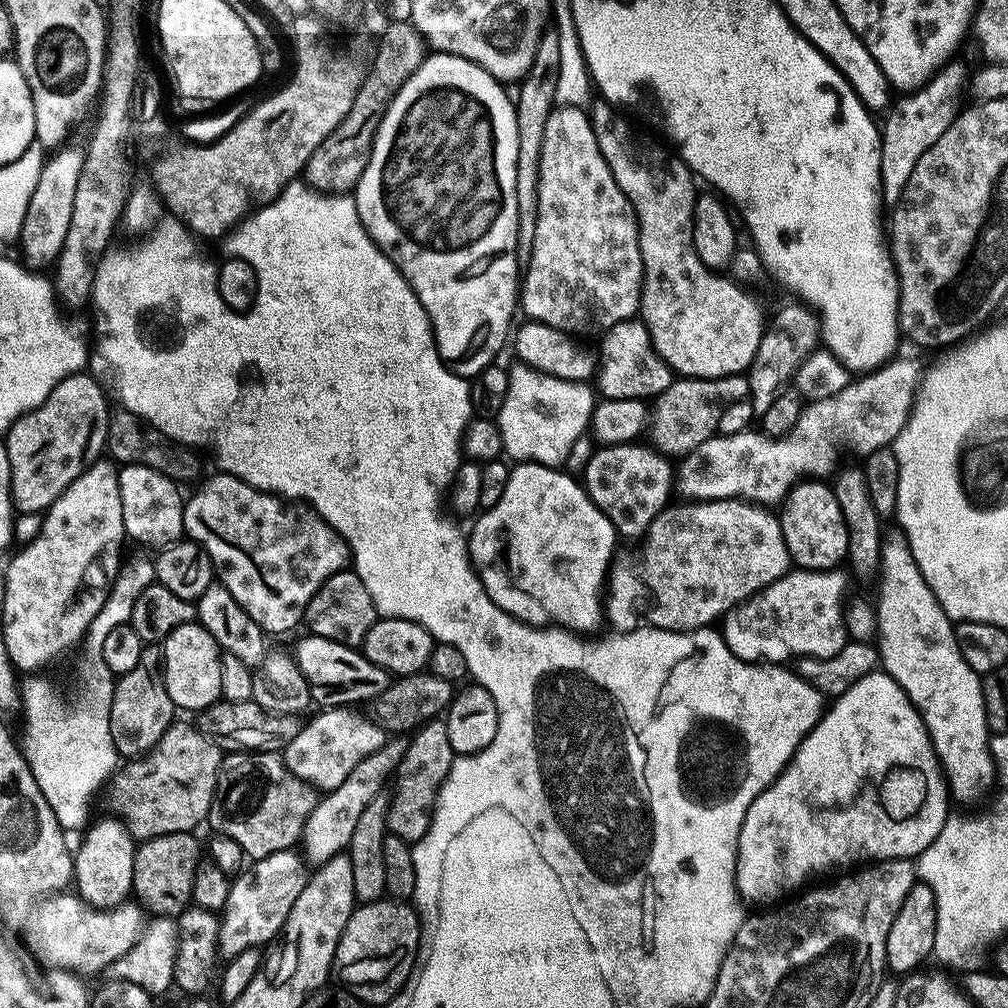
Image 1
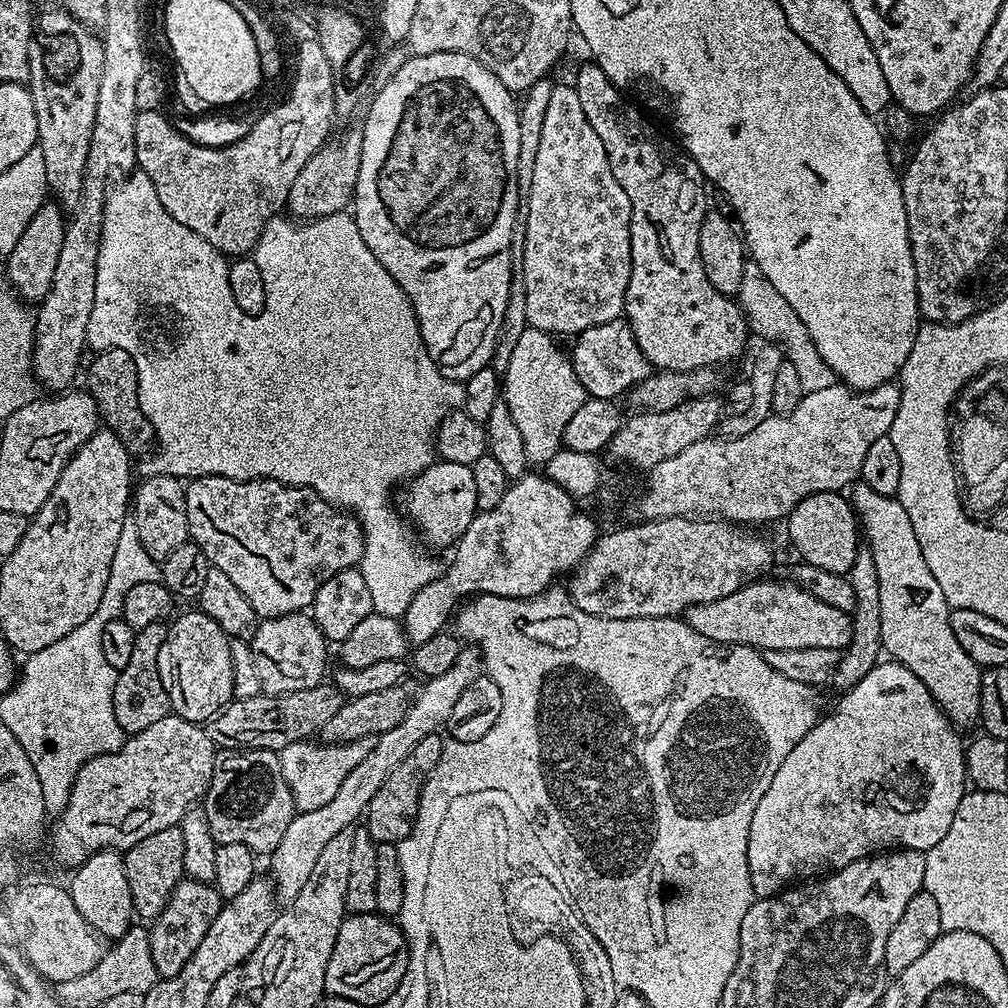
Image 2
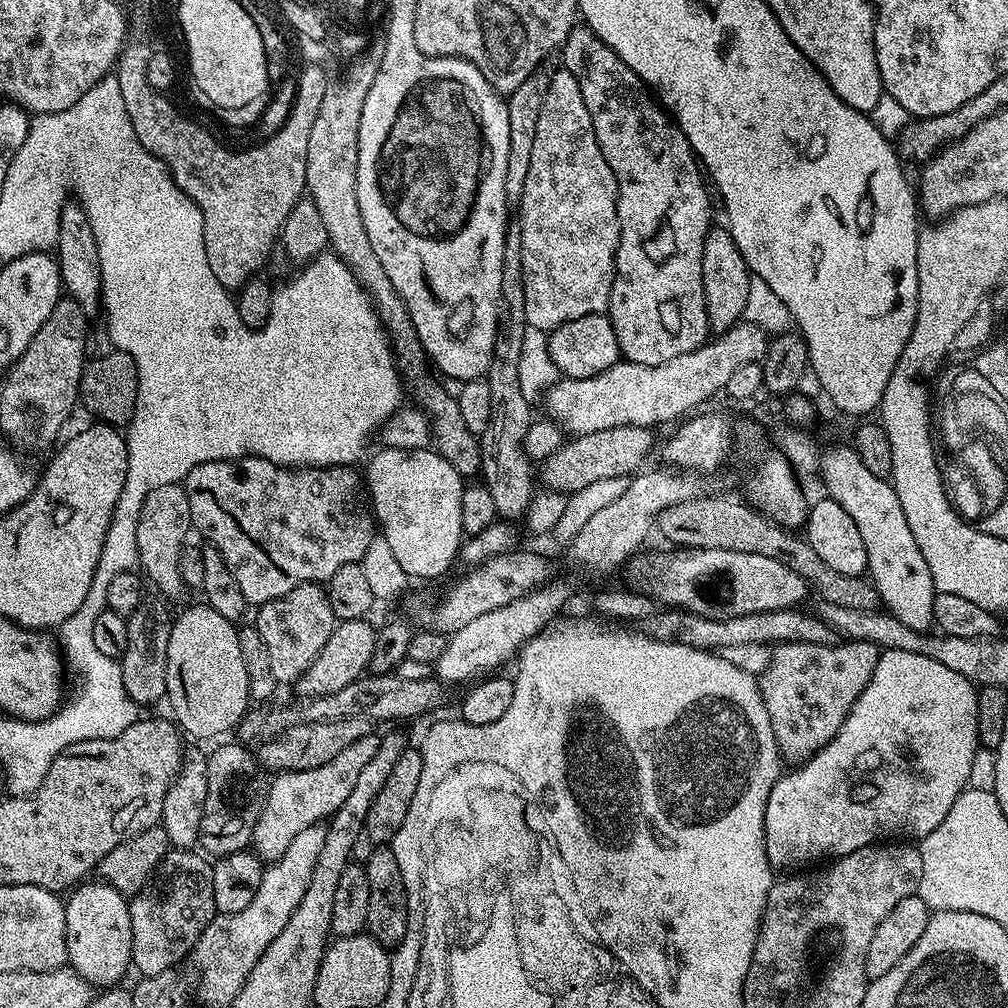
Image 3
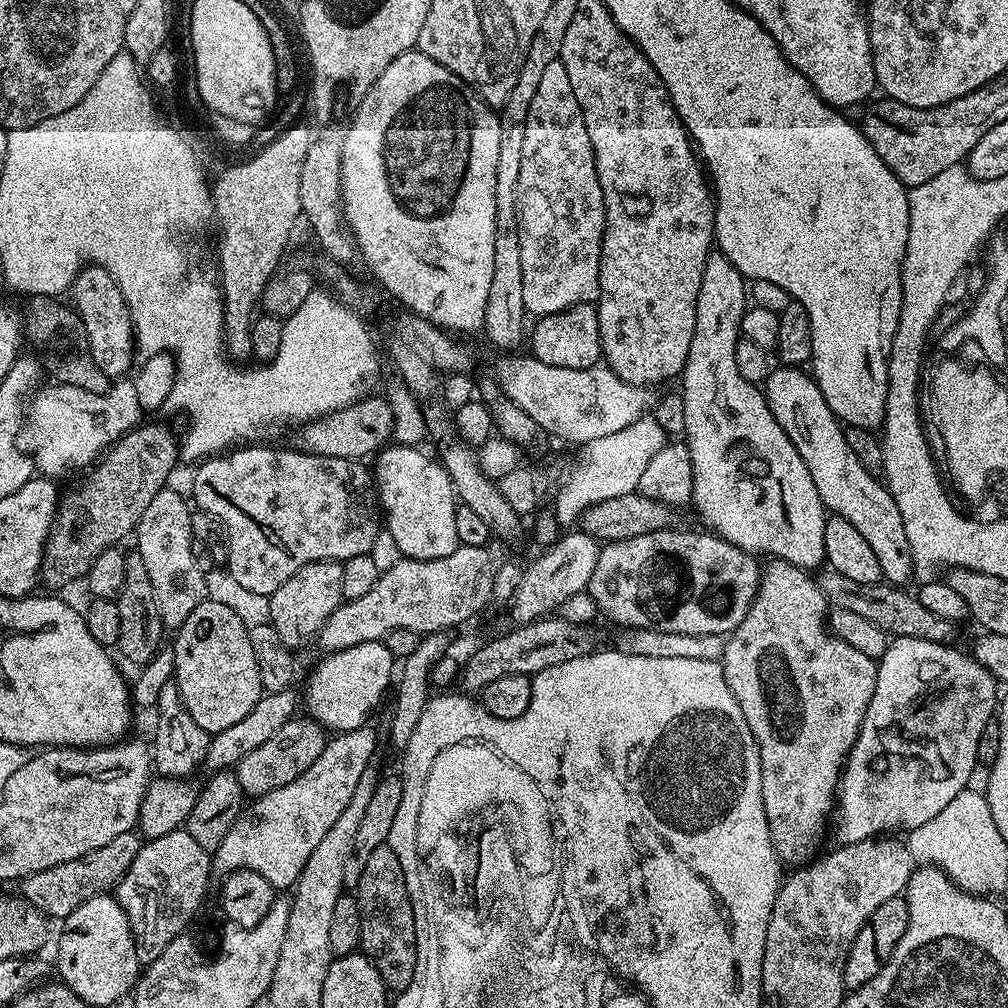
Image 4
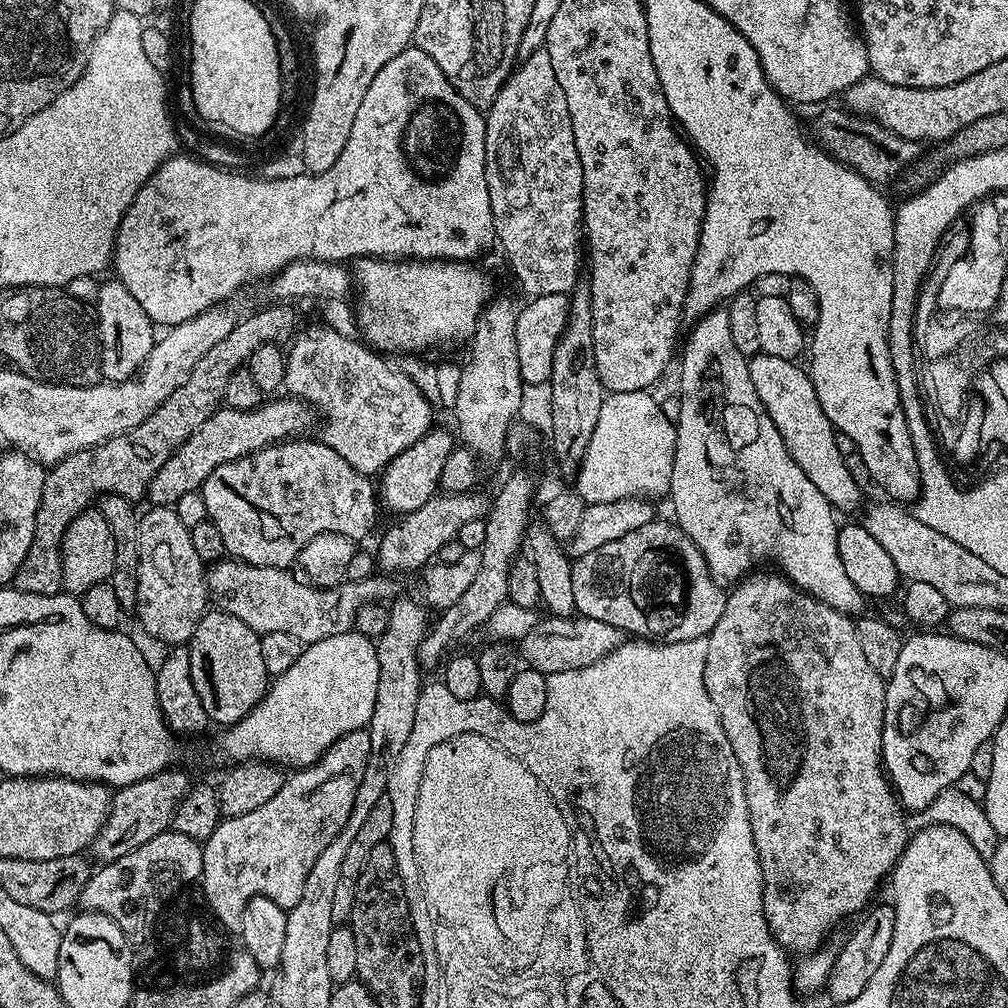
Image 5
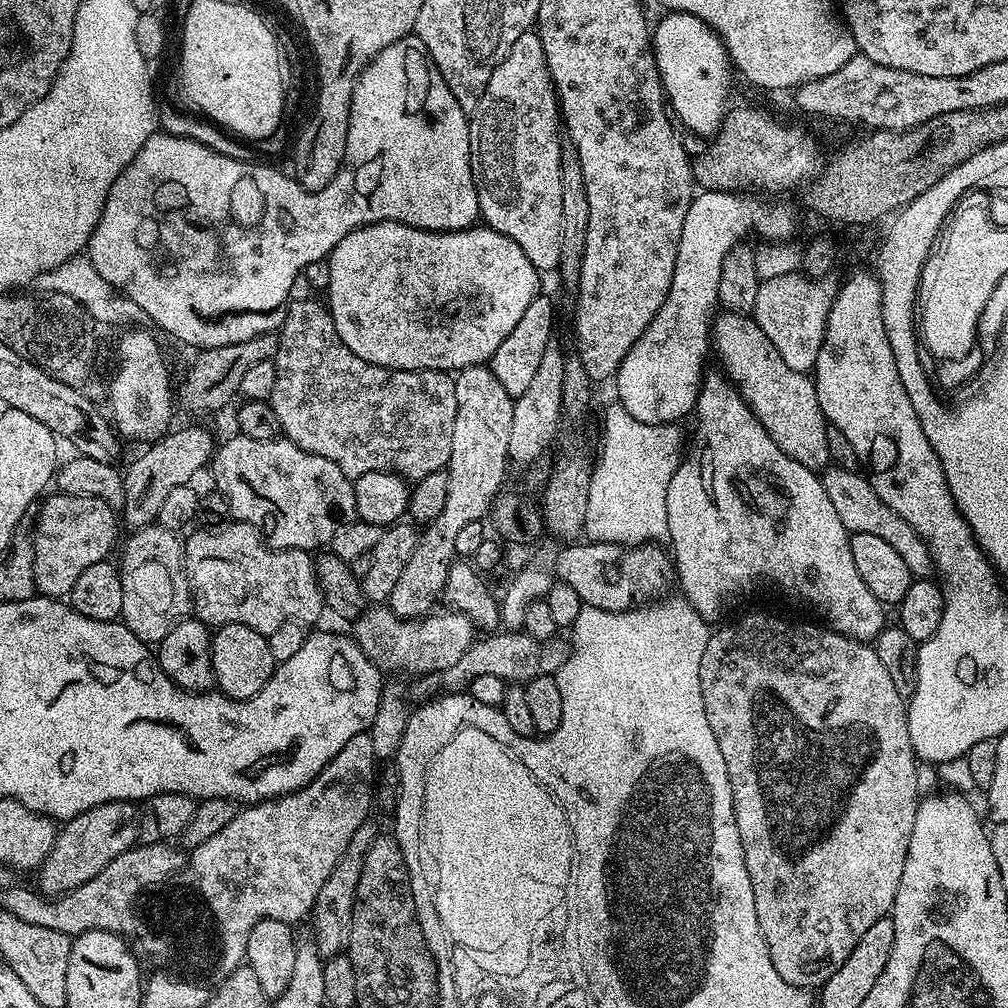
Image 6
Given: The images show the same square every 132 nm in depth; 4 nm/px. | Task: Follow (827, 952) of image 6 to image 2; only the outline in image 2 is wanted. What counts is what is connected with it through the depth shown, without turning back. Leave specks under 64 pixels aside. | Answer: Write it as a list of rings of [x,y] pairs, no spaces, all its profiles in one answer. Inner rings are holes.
[[[861,548],[856,552],[854,564],[846,573],[850,586],[853,587],[855,606],[851,612],[852,641],[842,652],[836,673],[831,678],[833,685],[837,684],[840,690],[847,690],[862,682],[866,674],[882,660],[882,614],[881,603],[878,595],[878,570],[875,569],[873,554],[867,548]]]

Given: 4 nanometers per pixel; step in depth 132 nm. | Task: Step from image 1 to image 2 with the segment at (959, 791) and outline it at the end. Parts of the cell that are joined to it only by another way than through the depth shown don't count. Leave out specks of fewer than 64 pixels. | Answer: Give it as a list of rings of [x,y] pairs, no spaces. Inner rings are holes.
[[[863,482],[851,485],[850,503],[878,570],[881,649],[920,679],[953,724],[975,725],[980,714],[982,668],[958,646],[958,638],[954,638],[954,630],[950,630],[946,594],[942,594],[942,586],[938,586],[934,574],[930,574],[930,566],[926,566],[926,558],[922,558],[922,546],[918,546],[918,537],[914,535],[905,505],[896,496],[875,493]]]

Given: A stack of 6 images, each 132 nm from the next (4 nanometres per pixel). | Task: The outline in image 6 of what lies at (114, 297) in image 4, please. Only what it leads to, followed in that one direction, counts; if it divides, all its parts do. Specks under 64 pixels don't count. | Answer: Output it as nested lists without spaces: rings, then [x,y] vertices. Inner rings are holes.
[[[136,328],[117,342],[116,373],[108,384],[108,404],[112,407],[111,423],[125,441],[159,440],[173,427],[174,384],[168,381],[168,364],[160,353],[160,344],[150,333]]]

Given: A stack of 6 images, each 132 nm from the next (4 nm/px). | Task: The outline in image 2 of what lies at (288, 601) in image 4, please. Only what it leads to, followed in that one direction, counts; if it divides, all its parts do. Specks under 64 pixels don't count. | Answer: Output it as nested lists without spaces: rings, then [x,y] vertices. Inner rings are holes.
[[[307,611],[261,619],[250,643],[254,666],[258,666],[261,693],[281,696],[298,690],[310,690],[325,679],[324,667],[328,664],[330,644]]]

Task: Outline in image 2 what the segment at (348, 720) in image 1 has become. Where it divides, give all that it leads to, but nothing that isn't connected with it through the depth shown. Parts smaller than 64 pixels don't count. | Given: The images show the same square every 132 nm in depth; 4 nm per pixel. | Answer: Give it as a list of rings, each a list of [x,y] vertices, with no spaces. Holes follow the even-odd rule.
[[[374,736],[358,738],[345,744],[325,744],[309,738],[279,749],[282,778],[286,778],[286,786],[290,786],[297,812],[309,812],[318,810],[318,806],[326,806],[326,802],[338,794],[346,774],[350,774],[350,770],[354,770],[354,766],[358,766],[358,762],[362,762],[362,758],[366,758],[375,745]]]

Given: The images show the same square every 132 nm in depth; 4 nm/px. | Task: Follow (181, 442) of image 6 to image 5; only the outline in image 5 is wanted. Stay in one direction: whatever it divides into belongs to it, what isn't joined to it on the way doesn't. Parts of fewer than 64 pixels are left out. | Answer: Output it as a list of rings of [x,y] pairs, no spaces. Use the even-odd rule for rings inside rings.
[[[293,396],[269,399],[252,411],[234,410],[227,406],[217,409],[186,442],[154,474],[146,493],[146,500],[152,506],[175,506],[182,494],[199,492],[203,489],[206,478],[214,474],[218,466],[252,452],[262,450],[271,444],[283,444],[286,440],[300,438],[314,420],[313,409]]]

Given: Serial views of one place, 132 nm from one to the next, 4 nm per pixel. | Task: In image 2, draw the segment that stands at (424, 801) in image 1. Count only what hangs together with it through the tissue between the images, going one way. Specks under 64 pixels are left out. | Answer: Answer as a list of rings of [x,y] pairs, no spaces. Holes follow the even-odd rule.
[[[439,735],[422,738],[422,742],[418,742],[418,746],[414,746],[414,750],[410,750],[410,754],[406,754],[406,758],[398,762],[398,767],[390,773],[390,778],[382,782],[378,794],[370,798],[366,830],[374,843],[397,845],[402,842],[402,838],[406,838],[406,834],[410,834],[418,814],[418,802],[422,798],[424,784],[430,778],[434,766],[438,766],[438,758],[446,755],[445,741],[440,739]]]

